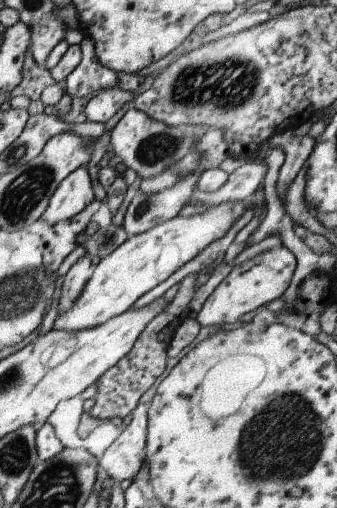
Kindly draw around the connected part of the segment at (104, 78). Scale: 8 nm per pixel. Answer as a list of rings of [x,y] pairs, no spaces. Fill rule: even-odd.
[[[83,35],[79,46],[81,49],[80,63],[66,76],[65,93],[70,97],[82,97],[83,95],[94,95],[100,89],[114,87],[118,83],[116,73],[96,61],[92,39],[88,35]]]

